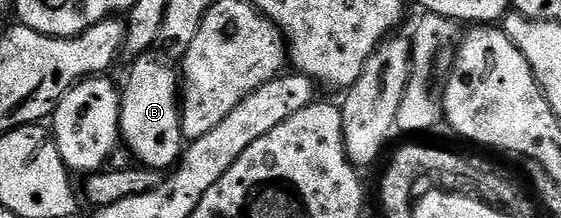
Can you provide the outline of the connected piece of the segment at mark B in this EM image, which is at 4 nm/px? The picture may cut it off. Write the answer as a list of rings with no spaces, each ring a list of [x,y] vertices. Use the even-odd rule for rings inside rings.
[[[148,51],[141,57],[134,58],[130,63],[131,74],[127,77],[127,86],[122,86],[121,96],[121,119],[119,120],[119,131],[124,146],[135,152],[135,157],[140,166],[149,169],[167,171],[178,162],[183,155],[185,138],[183,135],[183,124],[179,122],[181,112],[181,73],[167,61],[154,57],[154,52]]]

